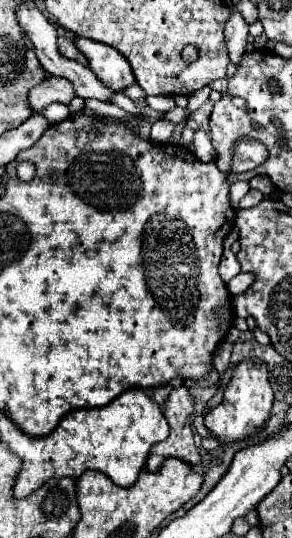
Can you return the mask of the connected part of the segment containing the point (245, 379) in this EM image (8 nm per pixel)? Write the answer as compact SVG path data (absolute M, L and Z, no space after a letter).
M259 358L241 360L239 364L233 366L233 376L223 392L223 402L207 412L205 426L213 432L215 438L221 438L223 444L241 442L253 436L257 428L261 428L267 422L271 414L271 404L273 404L273 390L269 384L267 364Z

